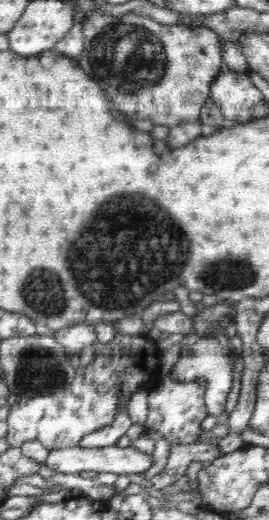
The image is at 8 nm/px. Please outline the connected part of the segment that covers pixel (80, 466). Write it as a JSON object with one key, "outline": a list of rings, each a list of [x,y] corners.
{"outline":[[[117,444],[99,448],[82,449],[65,447],[50,450],[44,463],[49,469],[62,474],[80,474],[81,472],[113,473],[120,475],[142,474],[147,472],[154,459],[132,445],[119,447]]]}

